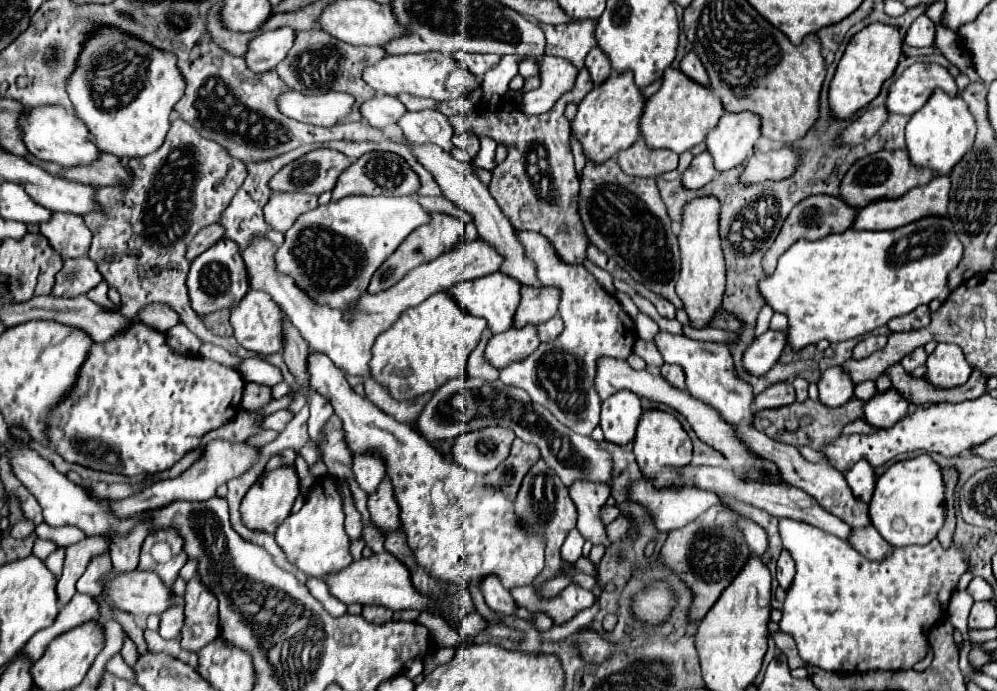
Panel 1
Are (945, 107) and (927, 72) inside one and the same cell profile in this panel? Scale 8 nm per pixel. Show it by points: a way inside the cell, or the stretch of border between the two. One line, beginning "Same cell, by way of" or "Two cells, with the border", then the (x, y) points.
Two cells, with the border (910, 117), (917, 113), (917, 110), (925, 106), (929, 98), (935, 93), (935, 90), (941, 89), (953, 98), (956, 98), (958, 95)

